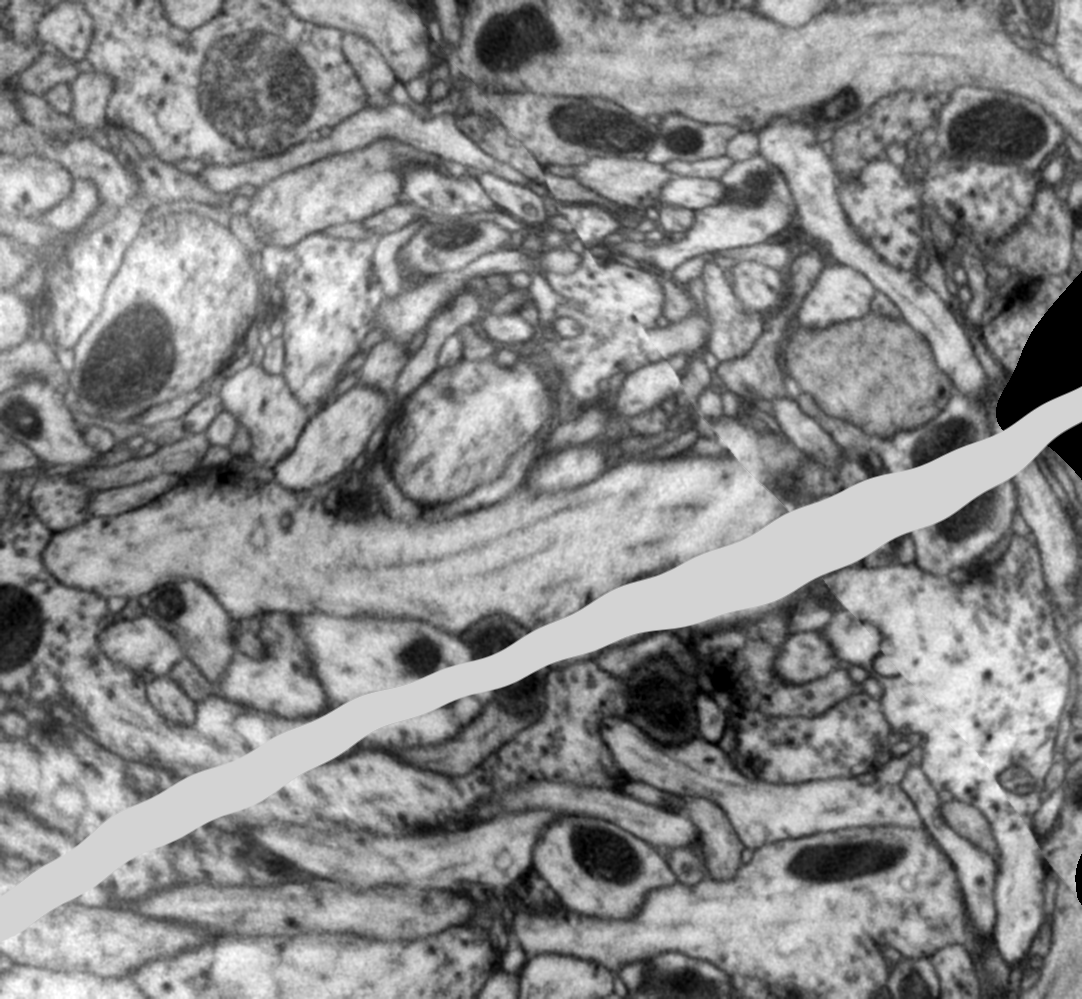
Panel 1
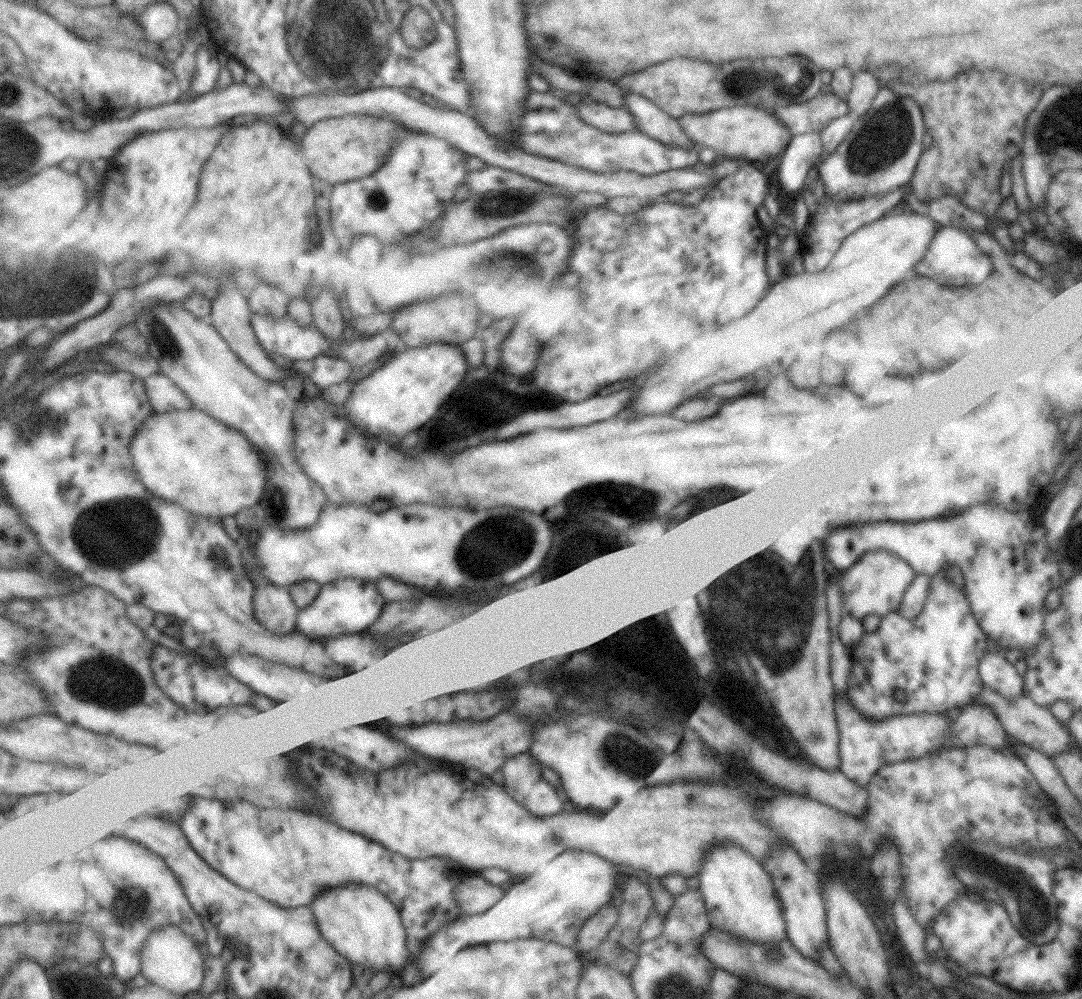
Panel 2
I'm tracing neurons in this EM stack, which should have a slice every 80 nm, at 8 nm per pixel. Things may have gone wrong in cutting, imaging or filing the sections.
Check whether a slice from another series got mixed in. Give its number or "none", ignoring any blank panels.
none

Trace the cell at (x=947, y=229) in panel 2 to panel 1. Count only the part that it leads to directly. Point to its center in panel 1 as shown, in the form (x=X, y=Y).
(x=843, y=292)

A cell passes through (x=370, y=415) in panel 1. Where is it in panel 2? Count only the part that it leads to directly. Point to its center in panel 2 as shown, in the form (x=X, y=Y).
(x=401, y=398)

